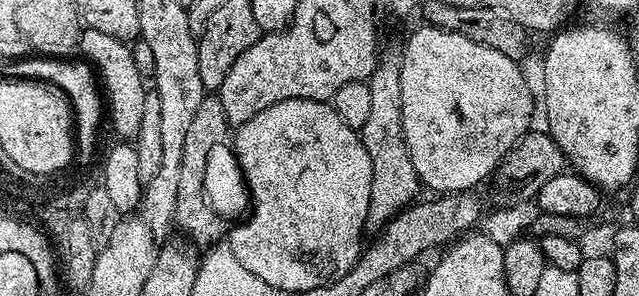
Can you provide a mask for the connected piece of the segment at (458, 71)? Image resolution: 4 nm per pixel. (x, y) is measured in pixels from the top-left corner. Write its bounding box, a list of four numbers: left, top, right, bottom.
[400,24,532,195]

